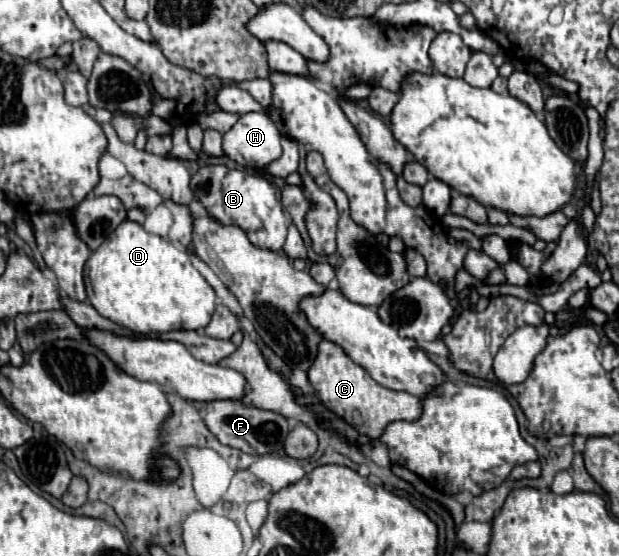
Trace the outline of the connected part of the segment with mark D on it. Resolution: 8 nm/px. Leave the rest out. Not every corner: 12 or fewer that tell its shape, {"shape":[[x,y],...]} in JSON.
{"shape":[[125,219],[84,267],[133,333],[203,329],[215,291],[189,253]]}

